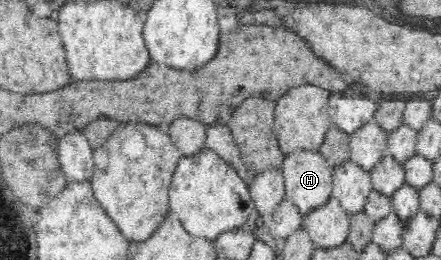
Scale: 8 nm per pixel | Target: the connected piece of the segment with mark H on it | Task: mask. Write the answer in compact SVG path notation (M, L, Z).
M292 151L284 156L281 171L286 184L285 198L294 202L303 215L332 197L333 167L319 151Z

